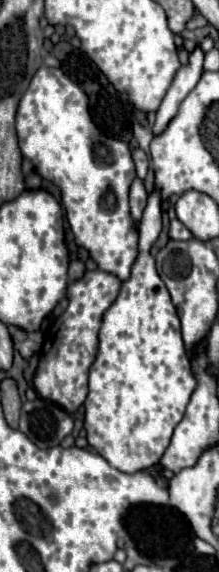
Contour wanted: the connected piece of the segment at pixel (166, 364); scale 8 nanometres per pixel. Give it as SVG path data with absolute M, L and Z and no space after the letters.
M153 190L147 200L147 208L139 222L139 258L133 264L131 278L123 282L117 300L105 312L103 326L99 332L99 352L91 366L89 374L89 394L85 400L85 430L89 446L101 454L113 468L133 474L143 468L151 468L159 462L175 426L183 418L183 412L189 404L191 392L195 390L195 376L185 352L181 338L181 324L177 310L171 302L167 286L159 280L155 272L155 258L149 254L149 248L161 234L161 190Z

